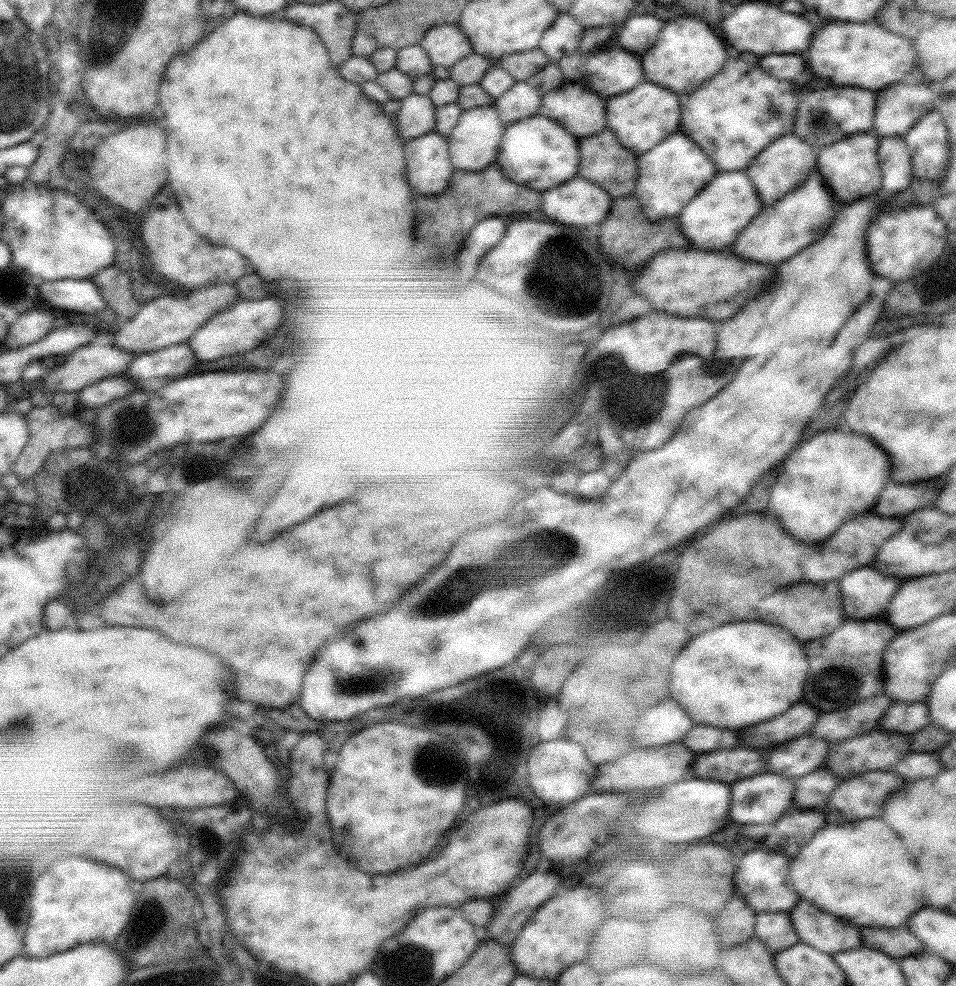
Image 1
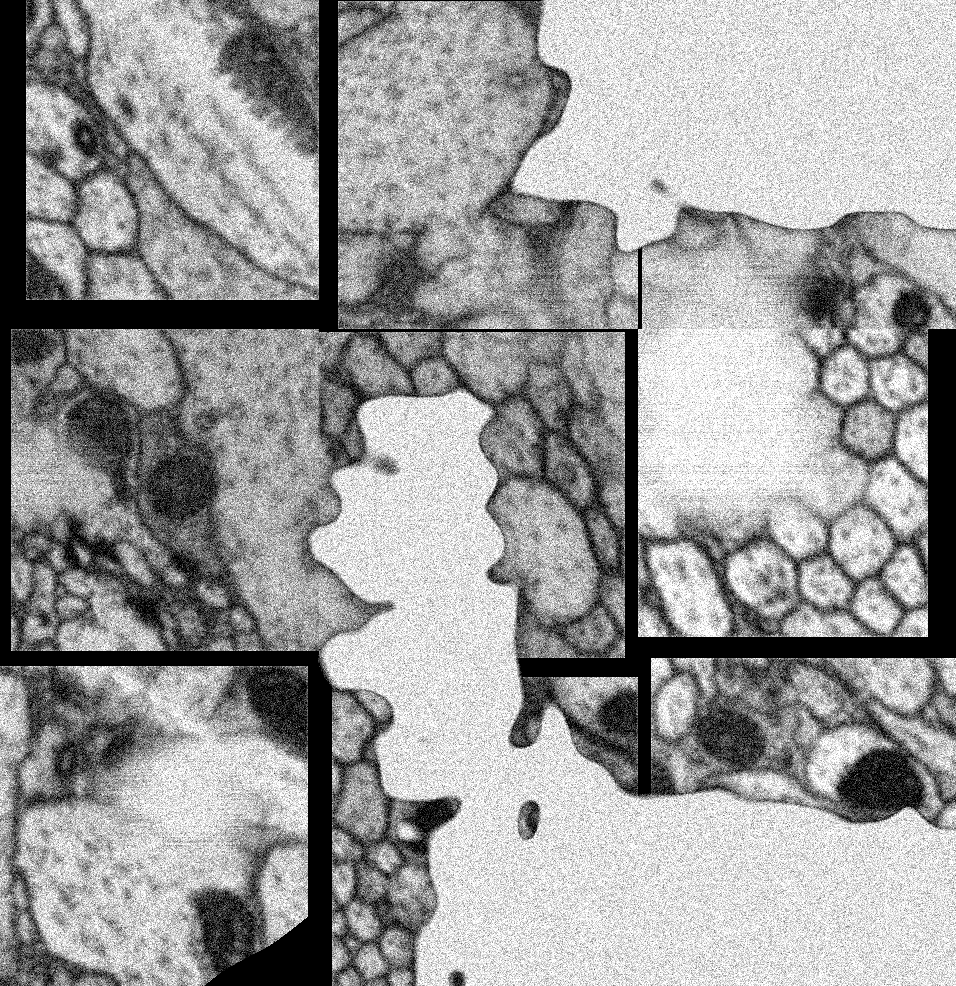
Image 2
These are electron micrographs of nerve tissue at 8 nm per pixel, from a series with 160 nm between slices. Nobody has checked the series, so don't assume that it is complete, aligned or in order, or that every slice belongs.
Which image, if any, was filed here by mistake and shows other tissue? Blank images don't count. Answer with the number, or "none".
none

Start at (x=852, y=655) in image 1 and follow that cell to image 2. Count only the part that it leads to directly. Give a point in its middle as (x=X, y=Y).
(x=505, y=439)

